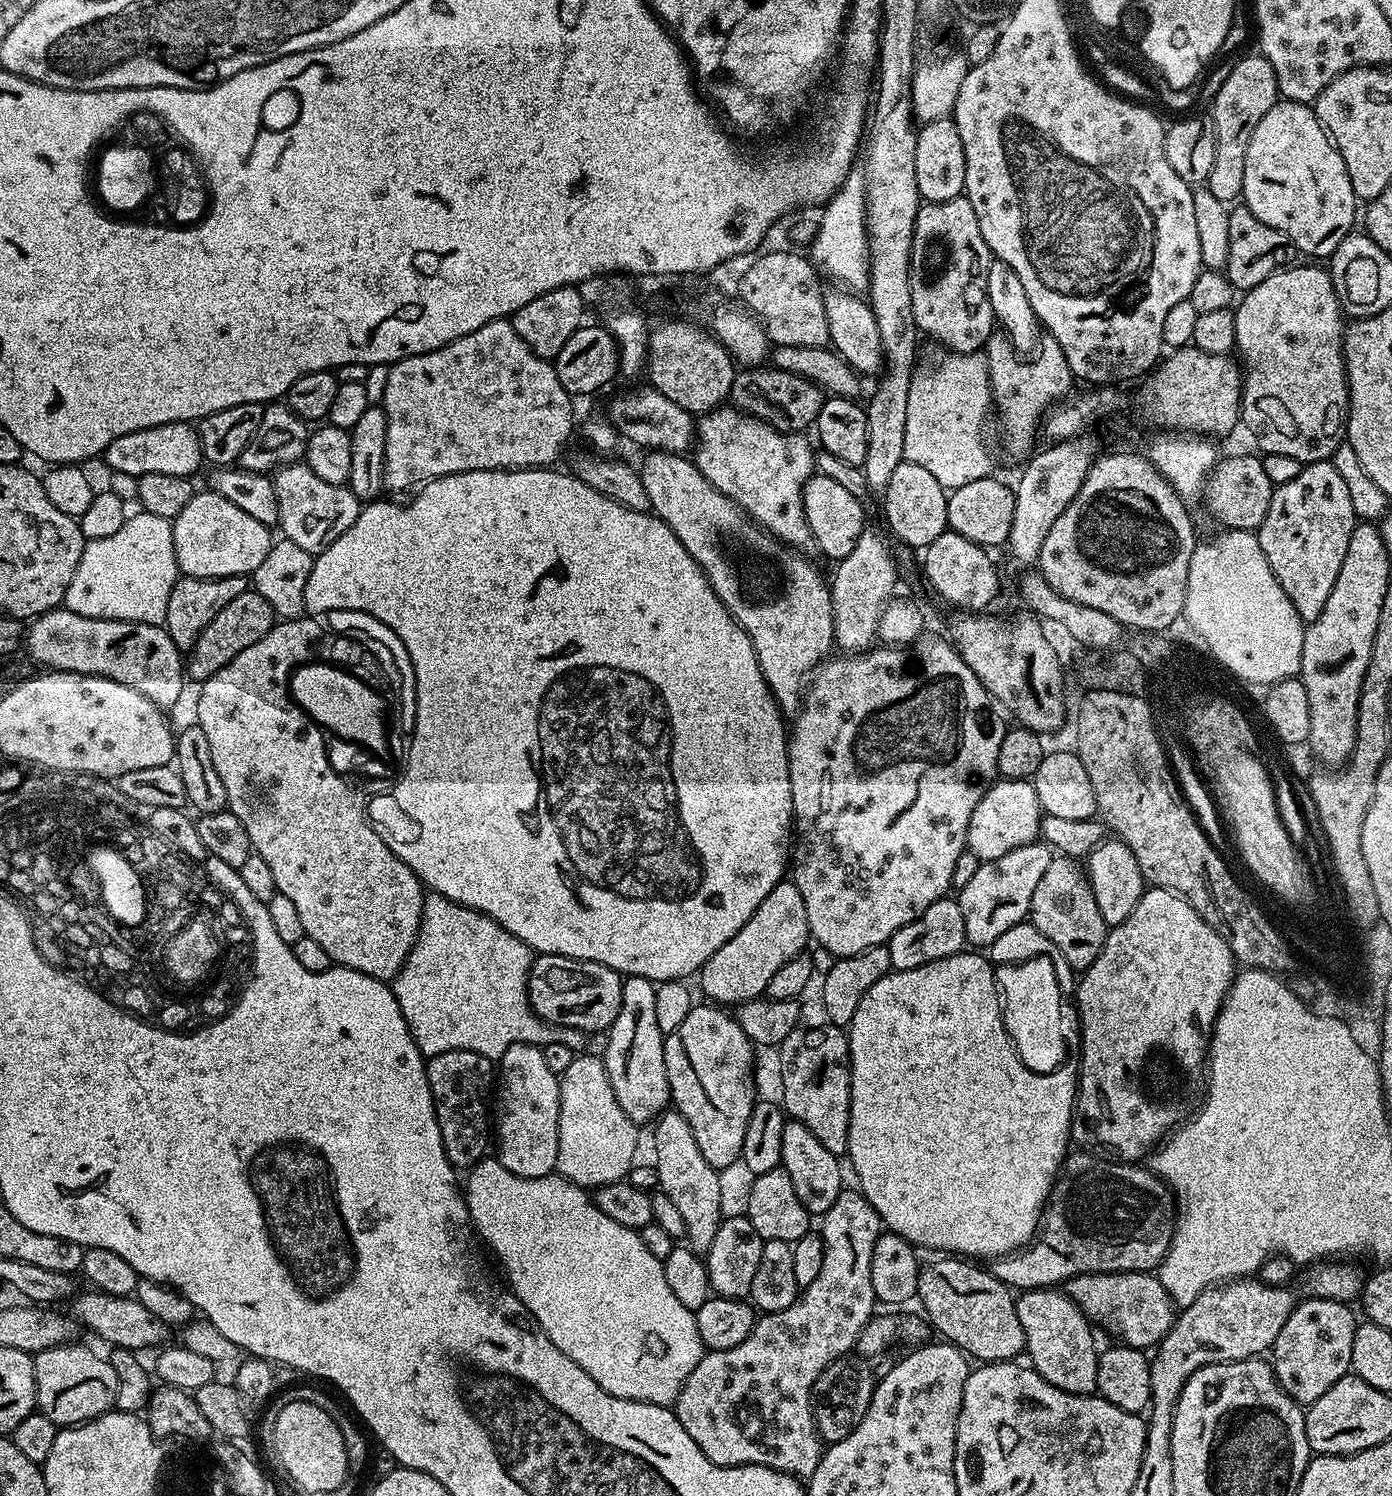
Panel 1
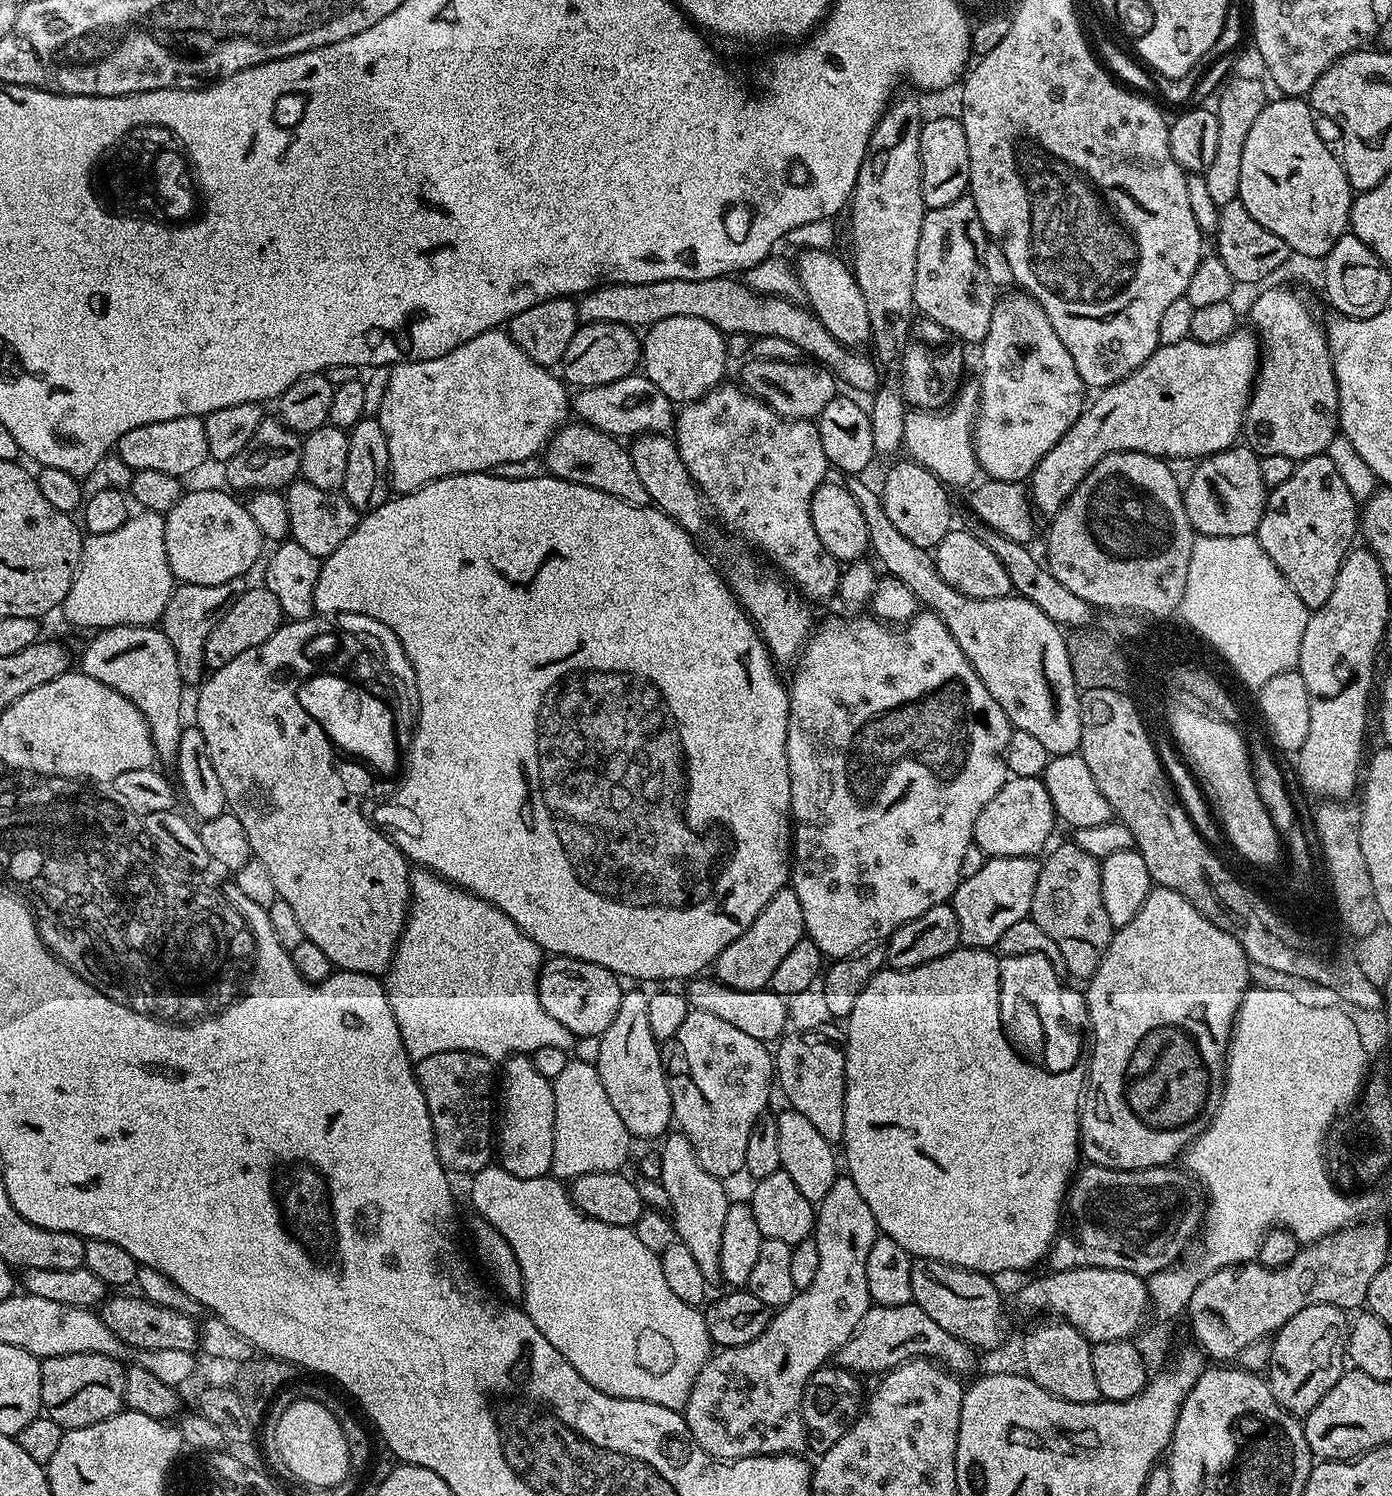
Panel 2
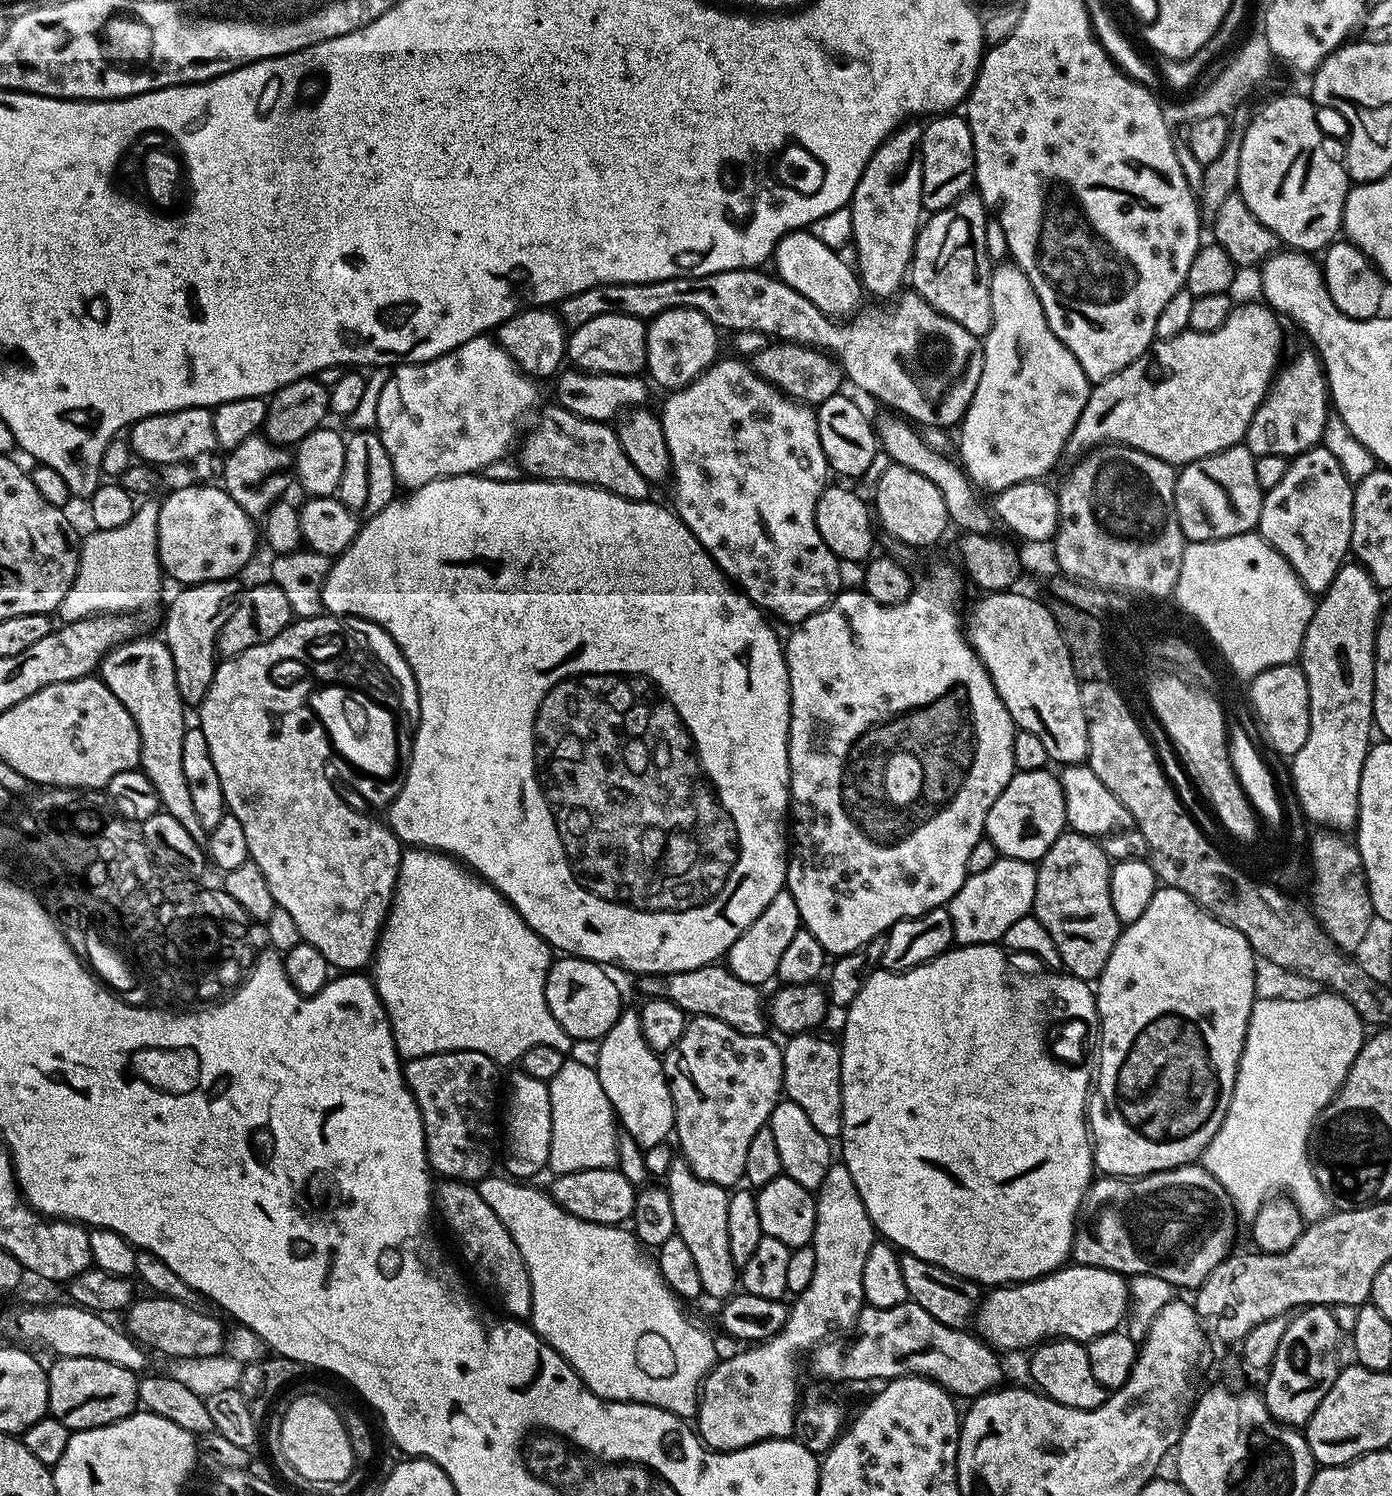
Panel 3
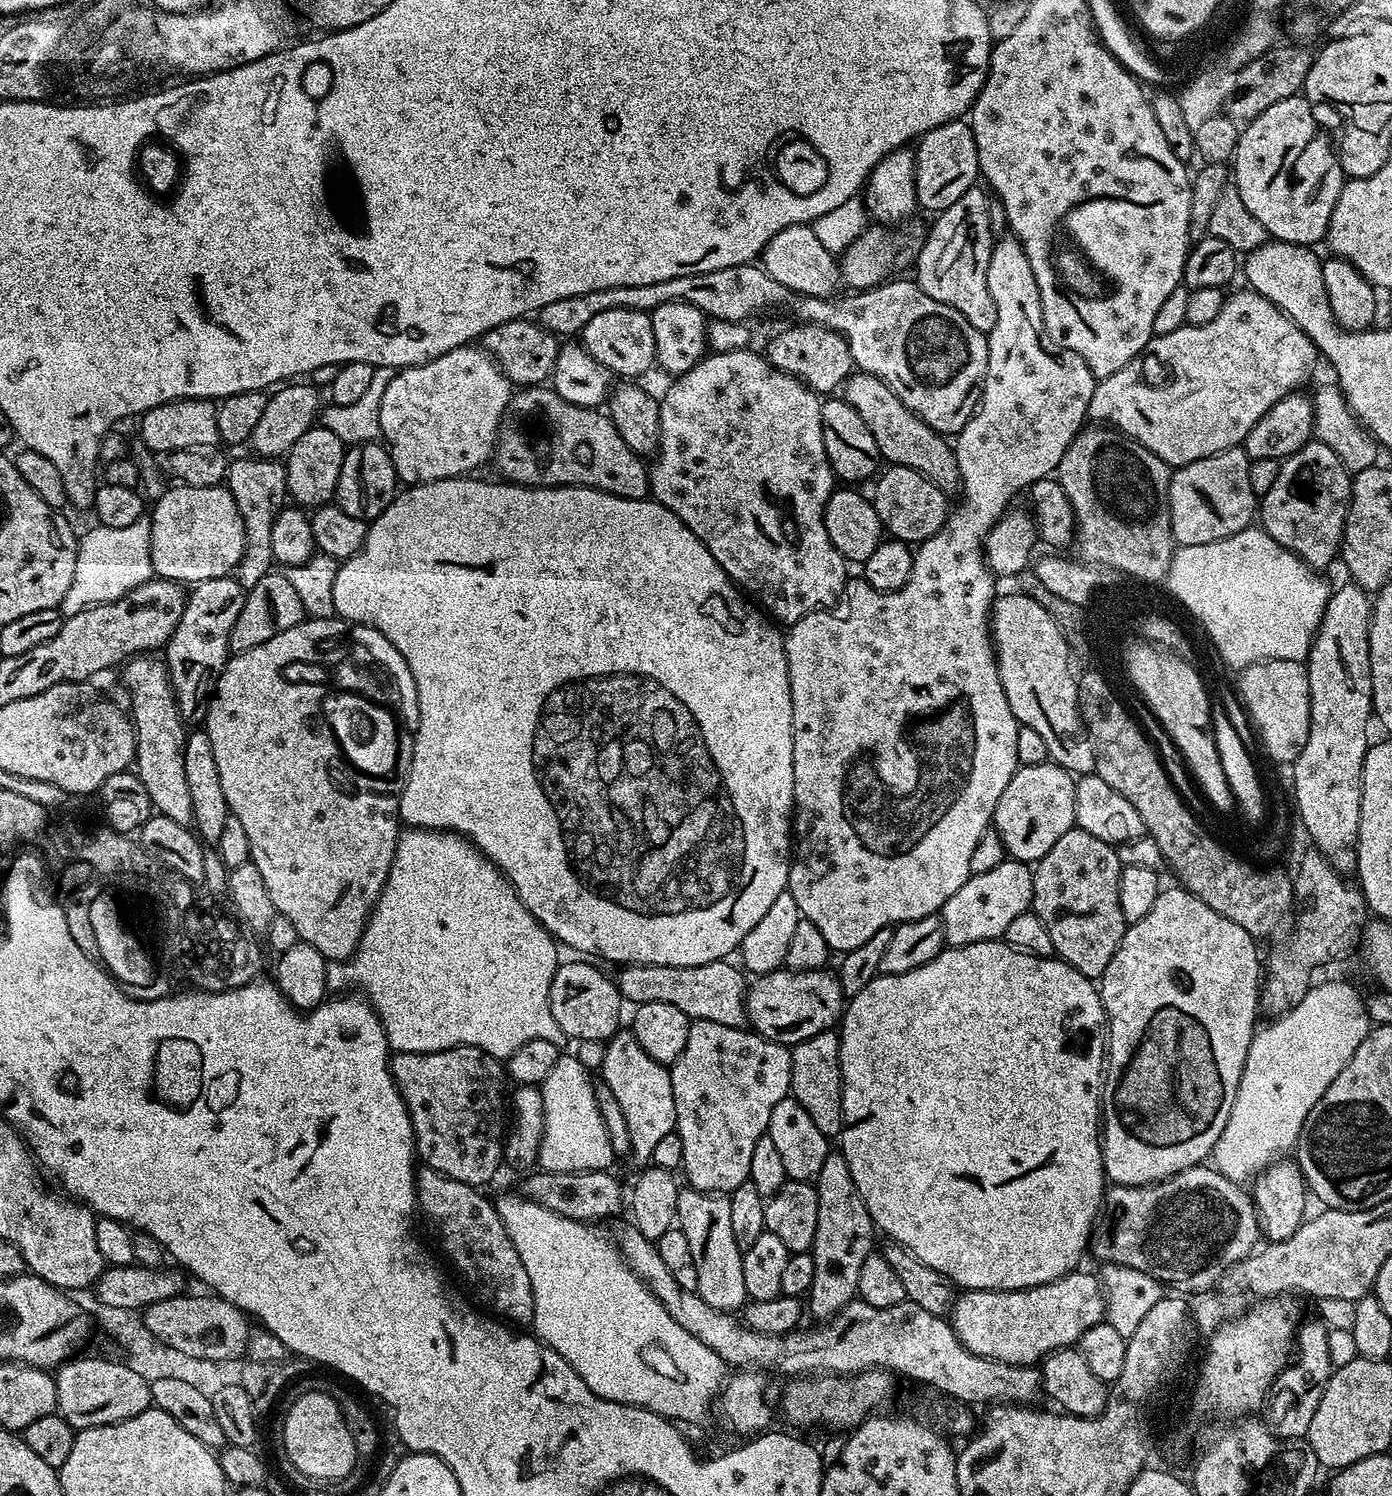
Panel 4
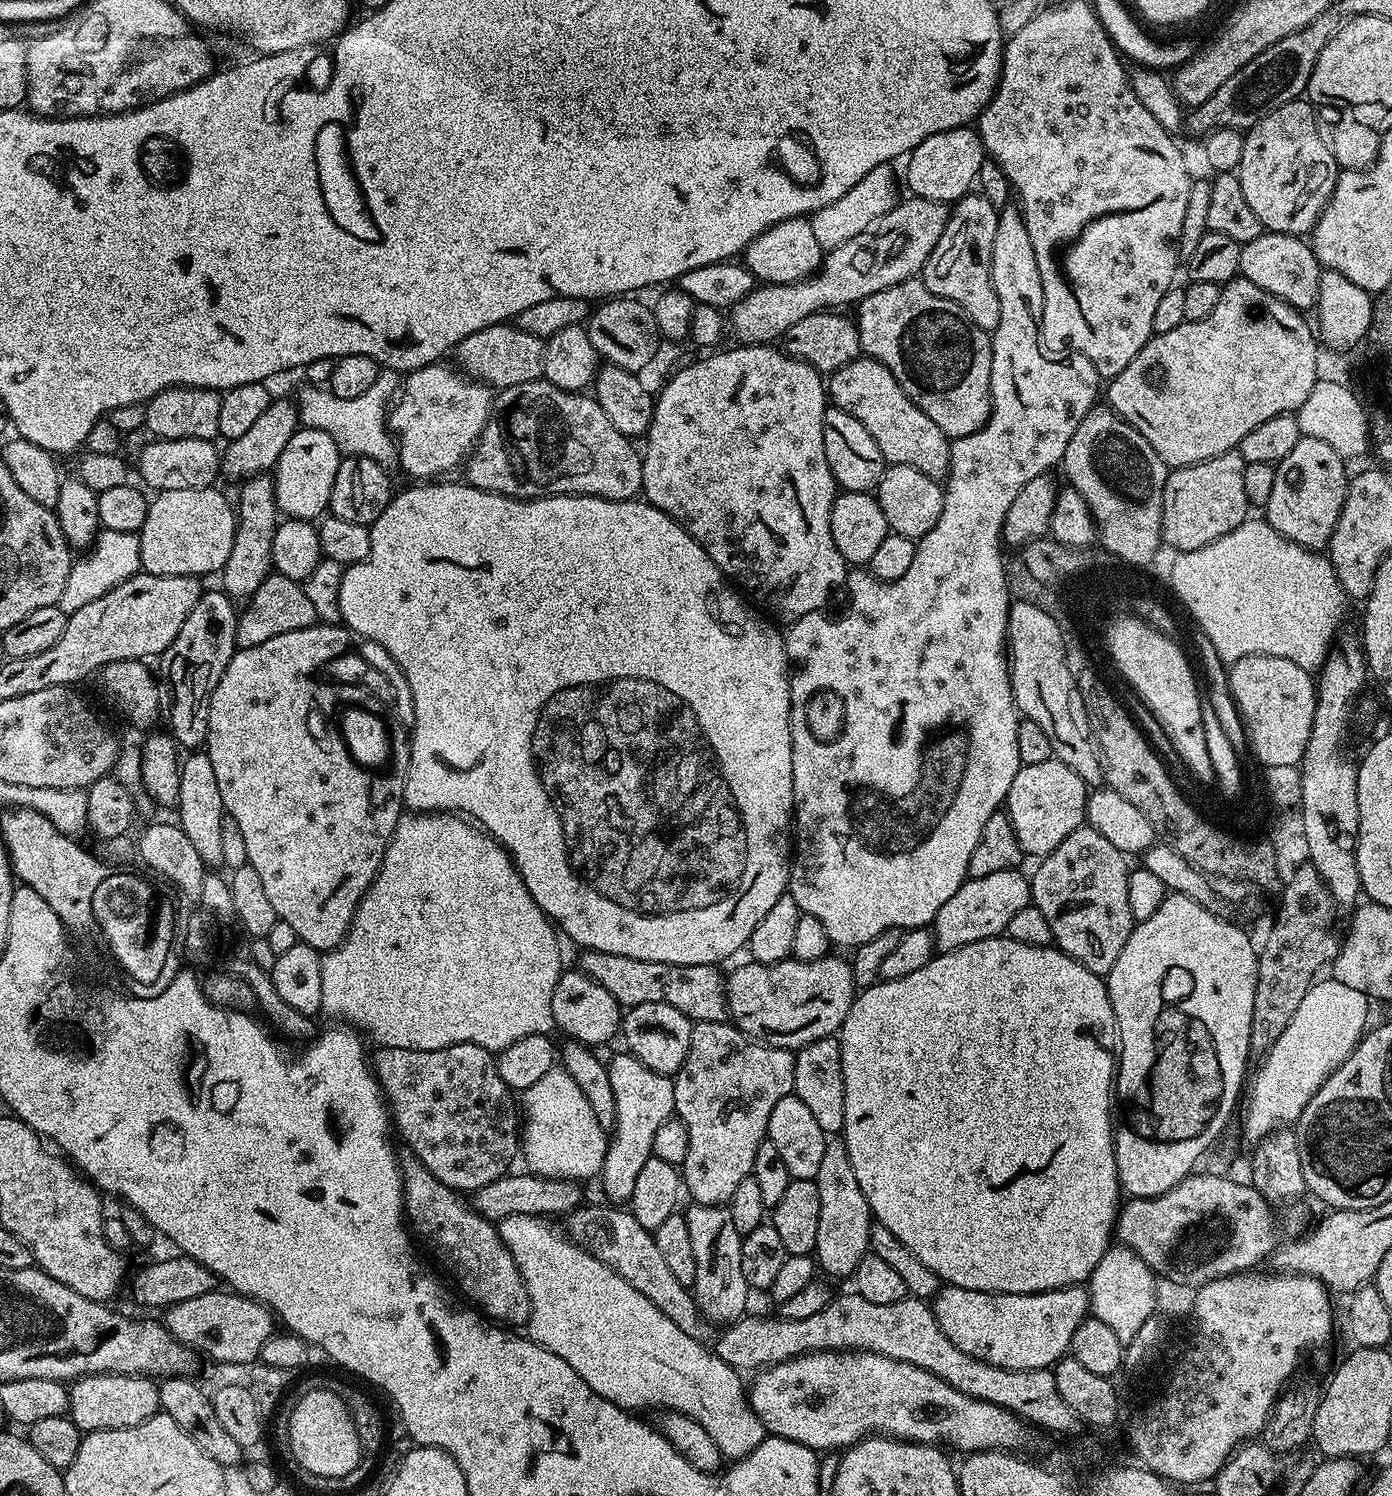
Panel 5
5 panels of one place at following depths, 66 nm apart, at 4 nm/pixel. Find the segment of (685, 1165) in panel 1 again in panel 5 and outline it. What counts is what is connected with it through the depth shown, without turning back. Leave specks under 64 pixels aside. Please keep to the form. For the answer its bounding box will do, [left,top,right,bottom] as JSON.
[683,1202,750,1326]

